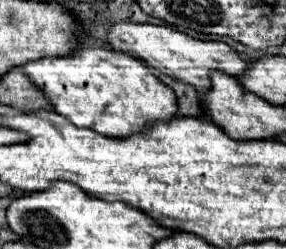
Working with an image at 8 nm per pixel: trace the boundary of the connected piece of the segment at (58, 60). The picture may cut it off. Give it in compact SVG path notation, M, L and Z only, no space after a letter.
M78 45L70 55L64 57L44 57L38 61L30 61L20 65L22 73L30 77L30 81L44 93L50 107L70 119L76 127L88 127L96 129L102 135L110 137L126 137L130 133L142 131L146 123L152 121L170 121L176 113L176 95L170 87L166 87L156 75L150 73L150 67L142 65L138 59L118 53L114 49L106 47L90 47L90 45Z

